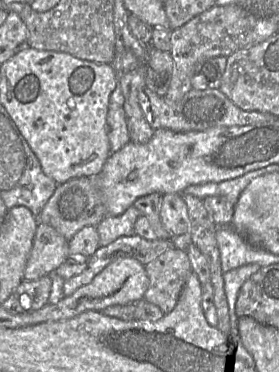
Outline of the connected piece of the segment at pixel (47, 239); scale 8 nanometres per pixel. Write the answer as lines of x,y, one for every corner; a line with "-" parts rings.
39,222
23,280
32,281
53,274
68,257
68,241
53,227

